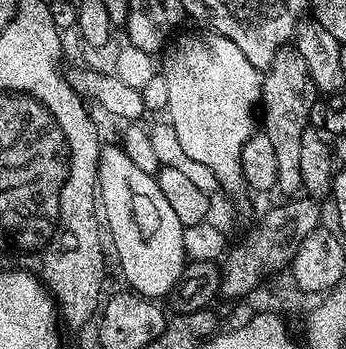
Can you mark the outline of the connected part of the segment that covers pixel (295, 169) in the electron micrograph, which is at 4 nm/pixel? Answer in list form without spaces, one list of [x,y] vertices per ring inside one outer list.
[[[285,46],[274,58],[262,76],[260,103],[262,105],[262,130],[274,145],[278,161],[278,182],[276,188],[292,196],[301,191],[301,143],[302,134],[309,128],[312,107],[316,104],[318,93],[314,82],[308,76],[306,62],[298,54],[295,46]]]

